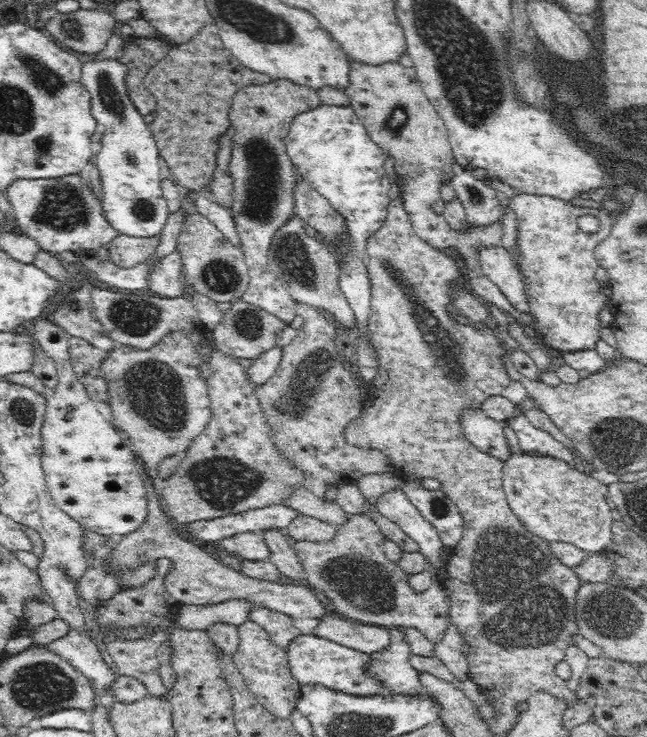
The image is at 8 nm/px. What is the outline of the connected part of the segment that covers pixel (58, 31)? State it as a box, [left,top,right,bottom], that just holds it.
[45,8,116,56]

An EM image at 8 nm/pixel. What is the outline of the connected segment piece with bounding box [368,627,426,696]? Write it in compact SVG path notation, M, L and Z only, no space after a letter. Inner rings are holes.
M402 628L390 631L389 645L380 652L373 652L368 672L380 682L389 696L425 696L419 673L411 666L410 645L405 641Z

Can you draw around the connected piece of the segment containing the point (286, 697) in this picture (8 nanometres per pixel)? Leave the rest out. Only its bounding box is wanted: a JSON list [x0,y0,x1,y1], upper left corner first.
[231,620,302,720]

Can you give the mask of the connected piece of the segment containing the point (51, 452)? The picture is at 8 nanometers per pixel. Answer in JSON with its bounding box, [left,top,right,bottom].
[30,320,148,537]

